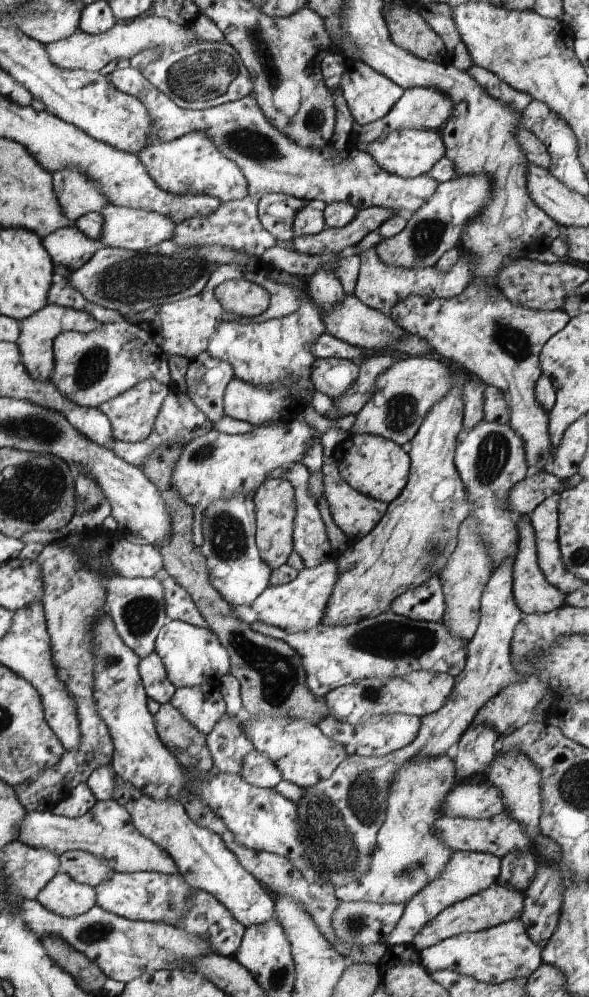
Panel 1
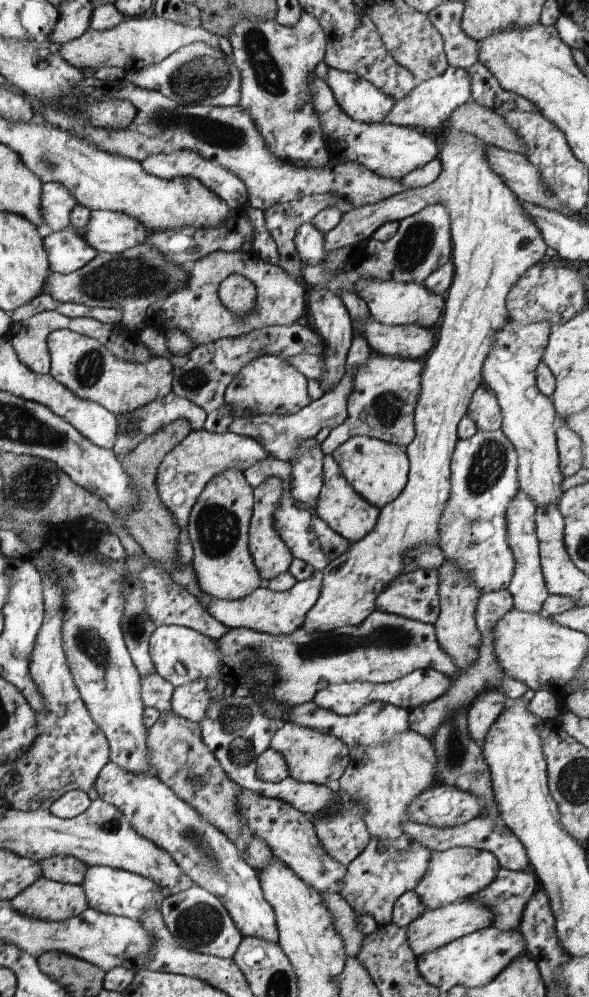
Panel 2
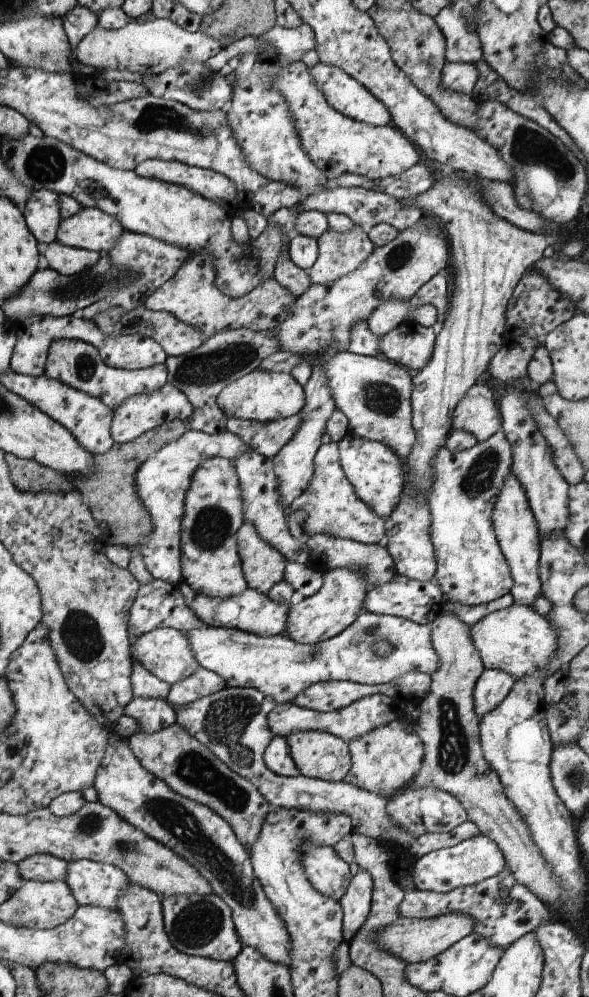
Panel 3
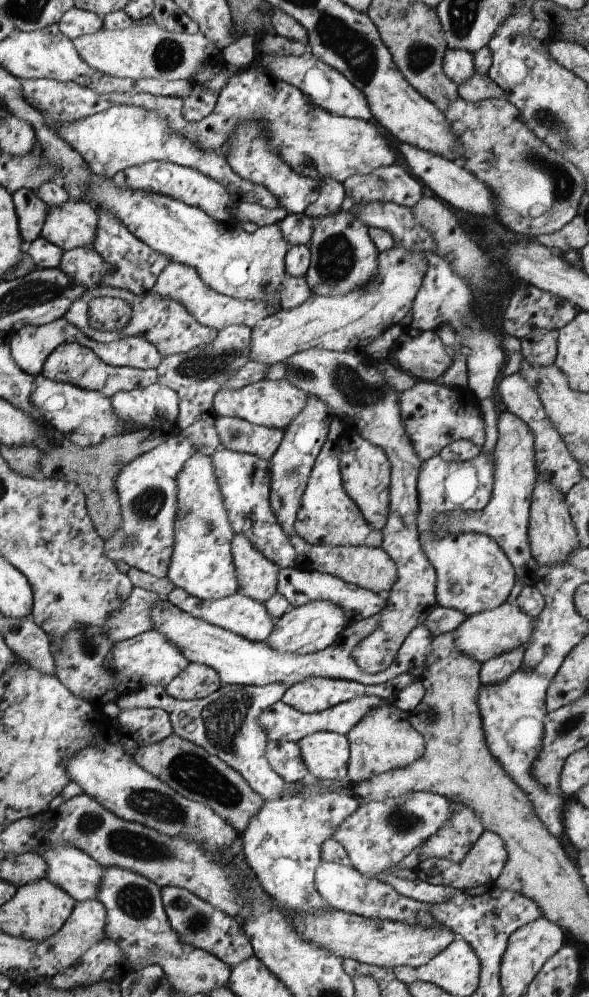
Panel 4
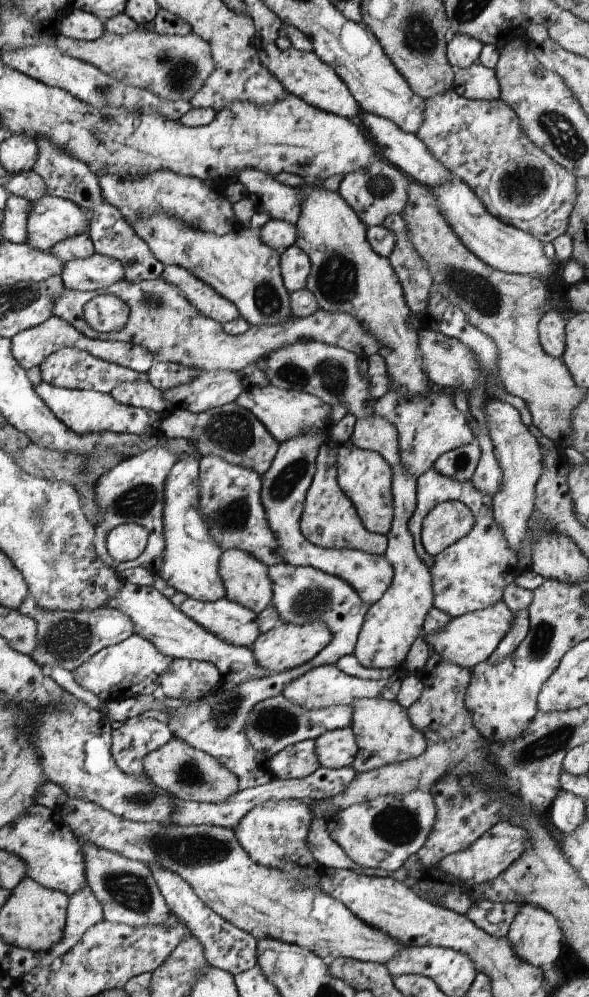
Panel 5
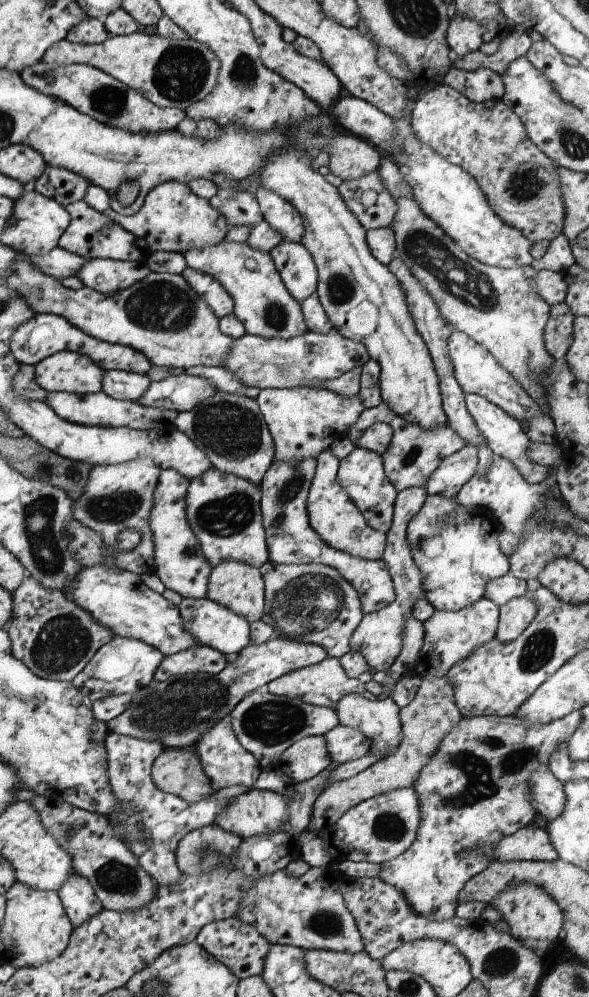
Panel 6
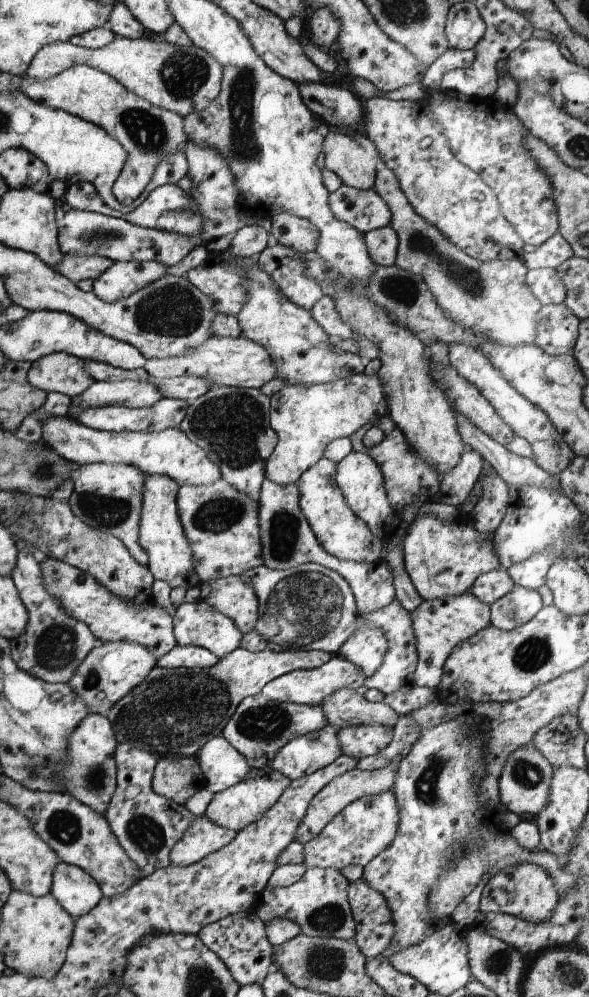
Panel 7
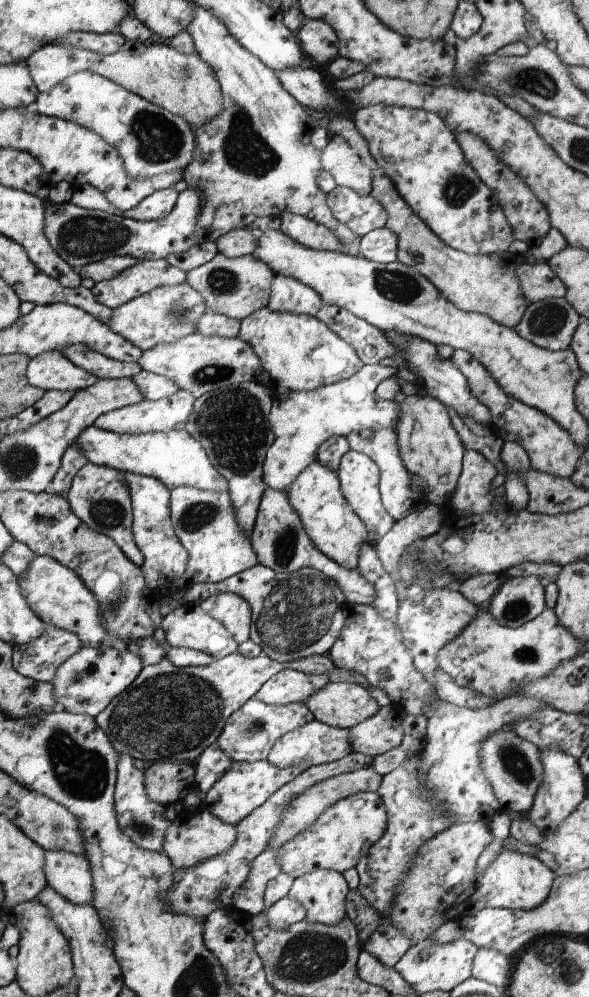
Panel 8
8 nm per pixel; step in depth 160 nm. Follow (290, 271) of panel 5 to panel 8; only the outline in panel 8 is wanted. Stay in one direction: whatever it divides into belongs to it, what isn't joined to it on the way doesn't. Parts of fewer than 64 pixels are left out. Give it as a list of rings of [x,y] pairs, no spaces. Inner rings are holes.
[[[275,274],[267,307],[274,312],[316,316],[323,305],[321,296],[299,280]]]

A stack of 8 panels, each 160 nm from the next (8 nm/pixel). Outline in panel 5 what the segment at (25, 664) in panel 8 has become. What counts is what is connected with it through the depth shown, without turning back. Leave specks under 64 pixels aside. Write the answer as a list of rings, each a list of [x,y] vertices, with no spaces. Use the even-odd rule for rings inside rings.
[[[30,593],[18,605],[17,611],[21,615],[35,620],[37,641],[35,649],[29,655],[36,664],[41,666],[46,675],[50,674],[53,666],[71,672],[75,671],[82,663],[86,662],[87,657],[100,652],[107,646],[126,640],[126,637],[132,635],[134,630],[131,618],[119,610],[100,607],[80,612],[51,611],[42,608]]]

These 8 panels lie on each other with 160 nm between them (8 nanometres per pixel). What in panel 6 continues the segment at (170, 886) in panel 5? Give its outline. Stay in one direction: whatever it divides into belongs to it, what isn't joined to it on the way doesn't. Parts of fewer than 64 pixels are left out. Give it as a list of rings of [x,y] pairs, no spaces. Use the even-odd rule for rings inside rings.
[[[112,733],[104,743],[107,750],[107,775],[113,796],[119,803],[119,807],[107,818],[121,827],[122,841],[136,855],[140,866],[156,884],[174,884],[181,873],[175,859],[179,840],[194,829],[212,825],[232,798],[220,801],[202,799],[190,804],[172,793],[163,793],[151,777],[153,762],[164,748],[159,741],[140,740]],[[236,916],[205,924],[195,941],[216,960],[225,964],[239,979],[261,976],[264,970],[264,959],[272,946],[254,925]]]

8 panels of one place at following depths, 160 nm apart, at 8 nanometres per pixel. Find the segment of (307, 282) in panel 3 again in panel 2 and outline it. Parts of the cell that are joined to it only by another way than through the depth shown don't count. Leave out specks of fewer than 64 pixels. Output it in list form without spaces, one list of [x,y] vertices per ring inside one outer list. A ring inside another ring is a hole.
[[[444,129],[440,138],[441,171],[438,178],[428,186],[404,189],[402,192],[378,201],[374,204],[362,205],[358,208],[334,193],[317,194],[300,197],[287,203],[278,203],[264,211],[268,232],[272,235],[279,254],[278,266],[286,275],[293,279],[301,276],[303,262],[295,247],[297,230],[304,223],[310,223],[317,212],[334,207],[344,215],[338,224],[329,230],[325,238],[325,250],[330,252],[342,247],[362,244],[372,233],[383,224],[390,221],[401,221],[410,215],[415,215],[430,205],[441,204],[447,208],[451,222],[452,254],[454,278],[447,290],[442,315],[435,329],[436,341],[433,349],[424,358],[421,372],[421,387],[415,402],[413,423],[415,428],[414,440],[405,448],[409,458],[408,480],[400,496],[390,504],[381,508],[376,526],[362,540],[351,545],[334,560],[331,560],[323,572],[323,581],[318,600],[308,609],[301,626],[308,634],[333,631],[334,629],[359,625],[375,609],[378,593],[398,575],[405,572],[405,552],[409,548],[422,543],[432,543],[437,546],[438,523],[450,492],[450,463],[453,450],[458,442],[457,426],[467,414],[474,391],[481,385],[483,364],[488,358],[495,343],[495,335],[509,319],[507,311],[507,296],[516,281],[537,262],[544,258],[547,248],[542,238],[541,230],[524,212],[521,201],[504,184],[497,173],[492,172],[487,161],[487,148],[483,140],[477,136]]]

